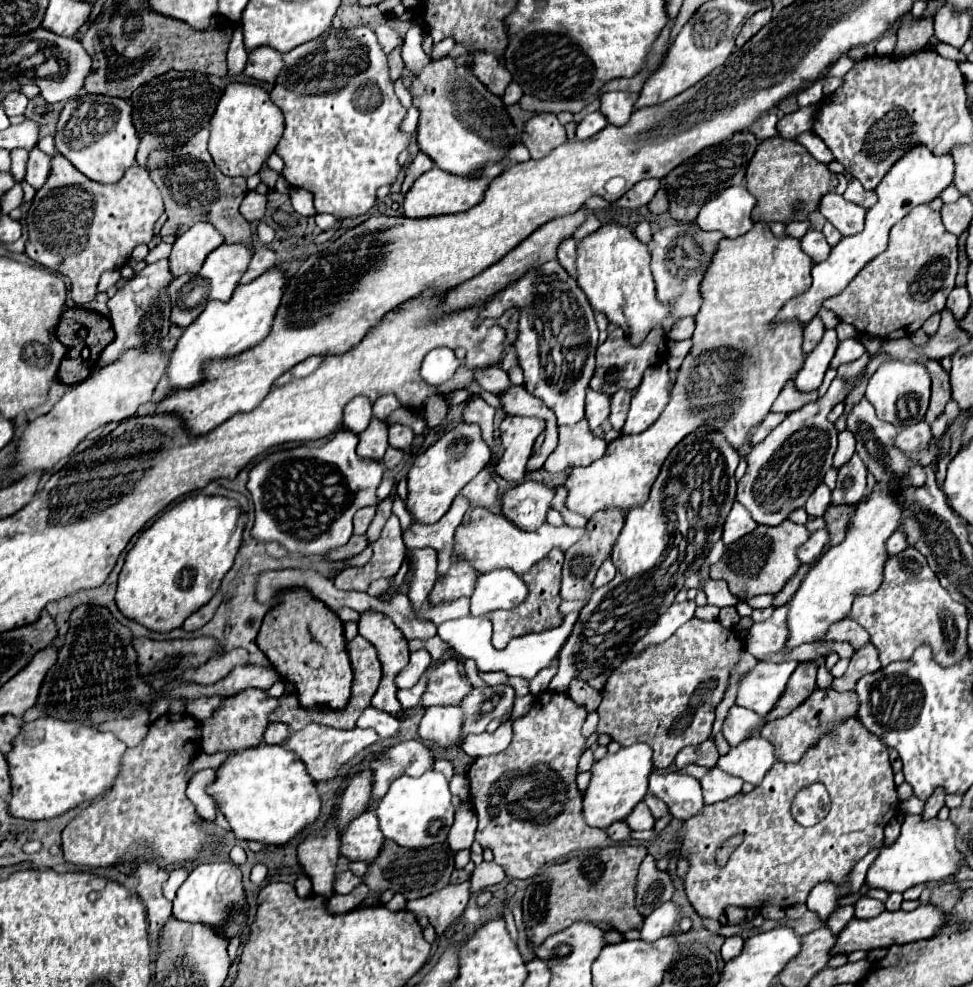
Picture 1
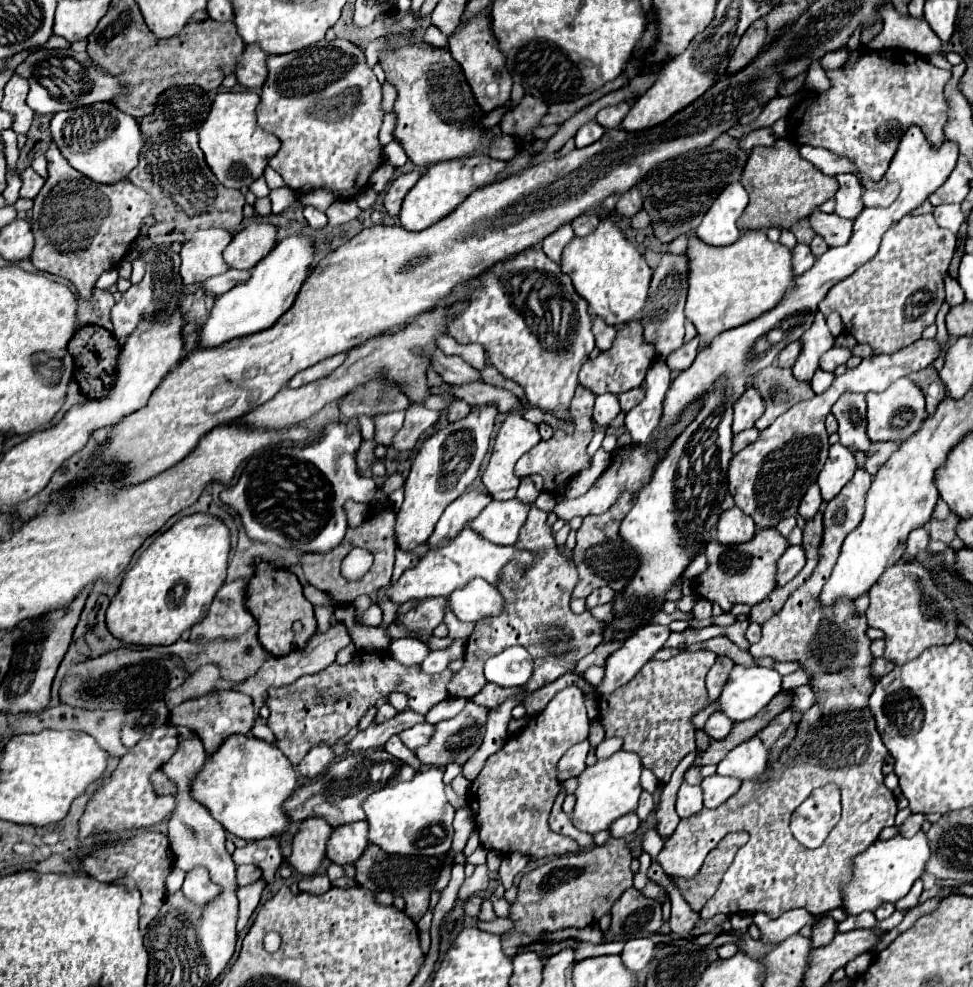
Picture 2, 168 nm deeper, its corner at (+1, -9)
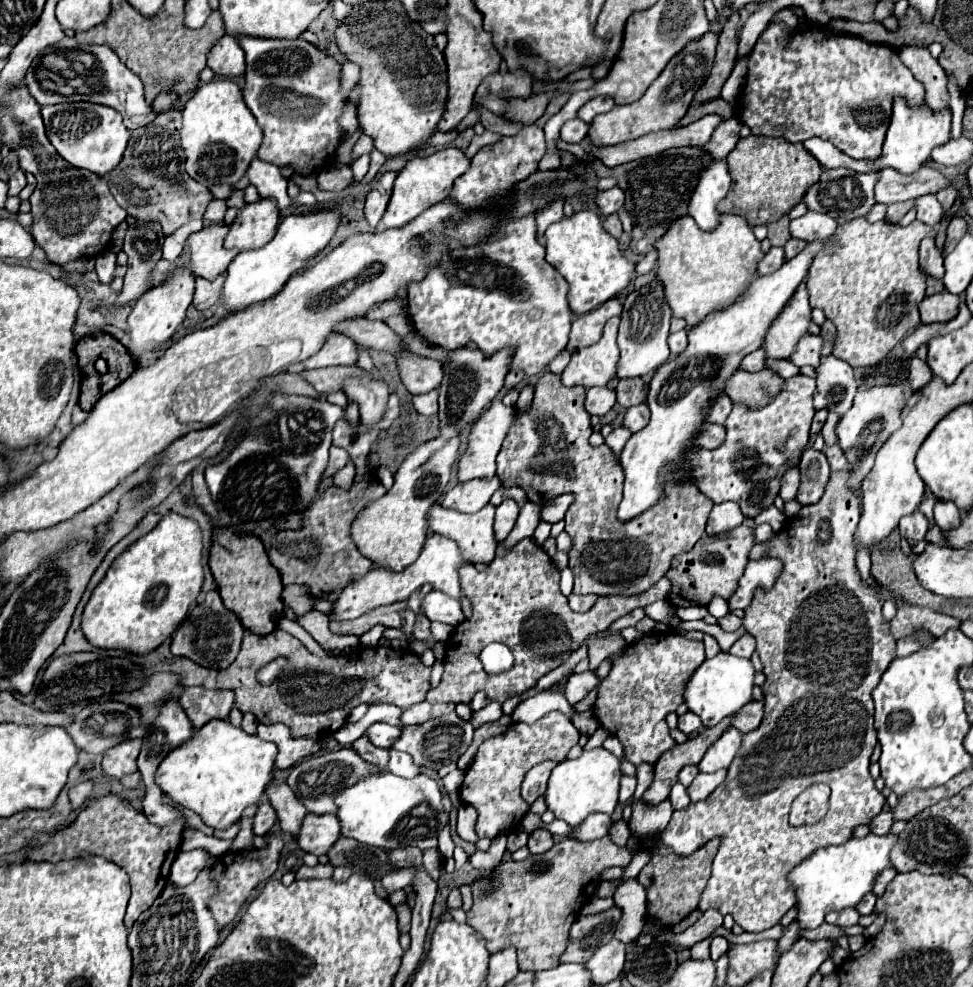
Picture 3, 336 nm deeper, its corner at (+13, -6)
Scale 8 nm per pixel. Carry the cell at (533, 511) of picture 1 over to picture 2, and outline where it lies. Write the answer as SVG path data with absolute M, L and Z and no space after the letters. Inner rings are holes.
M518 499L492 501L476 519L470 519L470 529L498 545L514 545L528 517L528 507Z

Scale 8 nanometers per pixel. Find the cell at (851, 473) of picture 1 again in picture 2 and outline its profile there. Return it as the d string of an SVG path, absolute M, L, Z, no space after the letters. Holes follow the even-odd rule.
M856 469L852 481L832 501L828 501L826 511L824 511L822 555L818 559L818 567L814 569L810 579L806 579L796 591L790 593L784 607L760 625L762 639L750 645L752 657L772 657L776 661L798 661L800 669L804 669L810 677L808 685L812 685L816 693L816 703L802 715L792 743L780 753L778 759L768 761L766 771L758 779L744 781L742 787L726 803L722 803L722 807L702 809L694 817L680 819L674 835L664 841L664 847L656 857L656 863L664 869L666 875L690 879L700 871L706 859L706 853L710 853L710 849L714 849L720 843L720 839L724 839L728 833L746 831L750 835L748 843L742 847L742 851L736 853L732 865L724 873L720 889L706 901L704 909L700 911L702 919L710 919L718 913L734 915L740 911L750 913L750 915L766 913L768 917L778 919L782 913L790 909L806 909L812 915L822 915L830 909L836 909L842 905L840 891L852 877L852 859L858 853L866 851L878 839L878 833L884 827L894 825L898 807L896 807L892 791L884 785L884 775L882 775L882 763L884 763L888 749L884 747L882 737L878 735L874 715L870 715L870 707L868 707L868 699L874 691L876 681L870 671L874 663L874 655L870 651L872 639L866 635L868 631L866 615L858 615L854 609L854 603L846 603L846 599L842 599L842 603L836 603L834 607L818 607L818 595L826 579L830 577L830 571L838 559L842 541L862 521L866 491L870 489L870 483L872 483L872 477L864 469ZM826 783L836 783L842 789L842 819L830 831L830 835L826 837L826 841L820 847L808 849L794 839L790 825L788 825L790 813L810 795L812 789L826 785Z

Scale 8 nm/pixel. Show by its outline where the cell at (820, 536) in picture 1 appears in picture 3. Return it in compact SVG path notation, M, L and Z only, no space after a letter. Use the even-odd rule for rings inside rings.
M762 556L758 560L752 560L742 576L742 580L738 582L738 592L734 592L734 596L728 600L730 610L734 608L748 608L754 592L758 588L772 588L776 584L776 578L782 572L782 560L774 558L774 556Z

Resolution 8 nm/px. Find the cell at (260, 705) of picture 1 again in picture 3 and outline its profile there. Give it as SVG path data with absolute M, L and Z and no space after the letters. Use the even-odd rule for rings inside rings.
M192 686L180 694L178 702L184 708L186 716L190 718L194 732L198 732L198 728L202 728L206 722L214 718L228 720L228 714L234 708L234 692Z

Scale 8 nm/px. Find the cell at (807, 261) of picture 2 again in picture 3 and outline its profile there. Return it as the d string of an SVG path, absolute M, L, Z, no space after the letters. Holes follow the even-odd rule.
M772 248L772 250L764 256L762 264L758 264L758 272L760 272L760 274L776 272L778 268L782 268L784 262L786 262L786 258L784 258L784 248Z

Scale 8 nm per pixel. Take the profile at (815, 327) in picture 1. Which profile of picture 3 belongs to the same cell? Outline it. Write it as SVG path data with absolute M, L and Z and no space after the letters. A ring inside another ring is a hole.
M760 348L760 350L752 352L750 356L746 356L746 360L742 360L740 368L746 368L748 372L758 372L758 370L766 368L766 350Z

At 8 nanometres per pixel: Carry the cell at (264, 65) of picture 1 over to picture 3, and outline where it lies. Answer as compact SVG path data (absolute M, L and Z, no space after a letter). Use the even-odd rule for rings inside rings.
M222 36L218 44L210 50L208 54L208 66L224 78L236 78L244 76L246 70L246 60L244 60L244 50L234 36Z

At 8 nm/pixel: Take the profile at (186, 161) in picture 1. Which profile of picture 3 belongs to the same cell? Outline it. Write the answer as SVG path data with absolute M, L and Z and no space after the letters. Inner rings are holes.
M172 108L160 112L146 128L130 134L122 164L110 172L108 184L118 204L138 220L160 222L164 236L170 236L190 220L202 220L208 204L214 200L210 190L186 174L186 156L180 146L182 112Z

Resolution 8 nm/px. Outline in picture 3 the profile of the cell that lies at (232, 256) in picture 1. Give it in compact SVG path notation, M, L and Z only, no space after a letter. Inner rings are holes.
M262 200L256 204L248 204L238 212L236 220L230 224L230 232L224 240L228 250L256 250L266 246L278 228L280 212L270 204L270 200Z

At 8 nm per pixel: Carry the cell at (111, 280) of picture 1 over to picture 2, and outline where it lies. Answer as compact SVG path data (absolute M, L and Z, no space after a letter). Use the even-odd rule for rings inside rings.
M116 269L104 271L104 273L100 275L100 279L96 281L96 287L98 287L98 289L108 289L108 287L112 287L112 285L116 283L116 279L118 279L118 271L116 271Z

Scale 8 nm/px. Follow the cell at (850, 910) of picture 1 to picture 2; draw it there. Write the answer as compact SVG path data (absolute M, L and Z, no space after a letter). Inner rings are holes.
M822 917L814 923L814 941L812 947L824 947L826 943L832 941L832 937L836 935L836 921L832 917Z

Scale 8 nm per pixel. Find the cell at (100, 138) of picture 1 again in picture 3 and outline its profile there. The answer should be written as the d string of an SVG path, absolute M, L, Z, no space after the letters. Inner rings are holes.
M66 102L42 106L42 118L48 140L52 142L56 152L72 166L90 170L98 176L106 176L120 164L130 132L122 124L122 116L112 108L90 102Z

